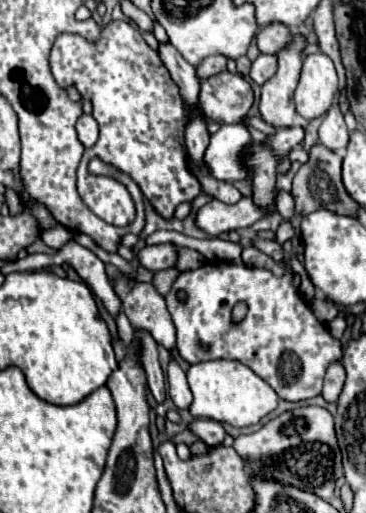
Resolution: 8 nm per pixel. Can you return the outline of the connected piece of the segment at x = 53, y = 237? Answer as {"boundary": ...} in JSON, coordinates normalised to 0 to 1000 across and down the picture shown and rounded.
{"boundary":[[[158,437],[156,442],[120,450],[112,456],[112,466],[131,481],[161,487],[197,466],[197,452],[175,441],[169,442],[167,437]]]}

